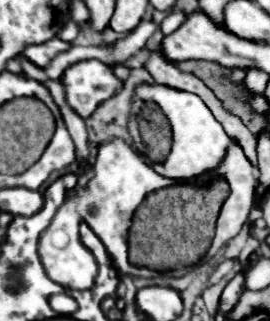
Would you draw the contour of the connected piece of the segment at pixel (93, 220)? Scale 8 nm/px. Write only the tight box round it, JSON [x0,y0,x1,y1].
[39,138,175,290]

